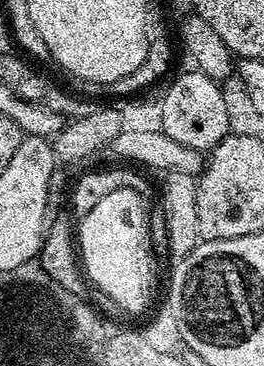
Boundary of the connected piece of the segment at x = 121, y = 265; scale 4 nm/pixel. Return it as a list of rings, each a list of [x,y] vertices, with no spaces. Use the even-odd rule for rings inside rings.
[[[120,188],[98,201],[89,214],[77,222],[77,253],[86,277],[112,302],[127,314],[150,311],[151,297],[155,294],[155,261],[157,255],[151,244],[151,224],[145,198],[129,188]]]

